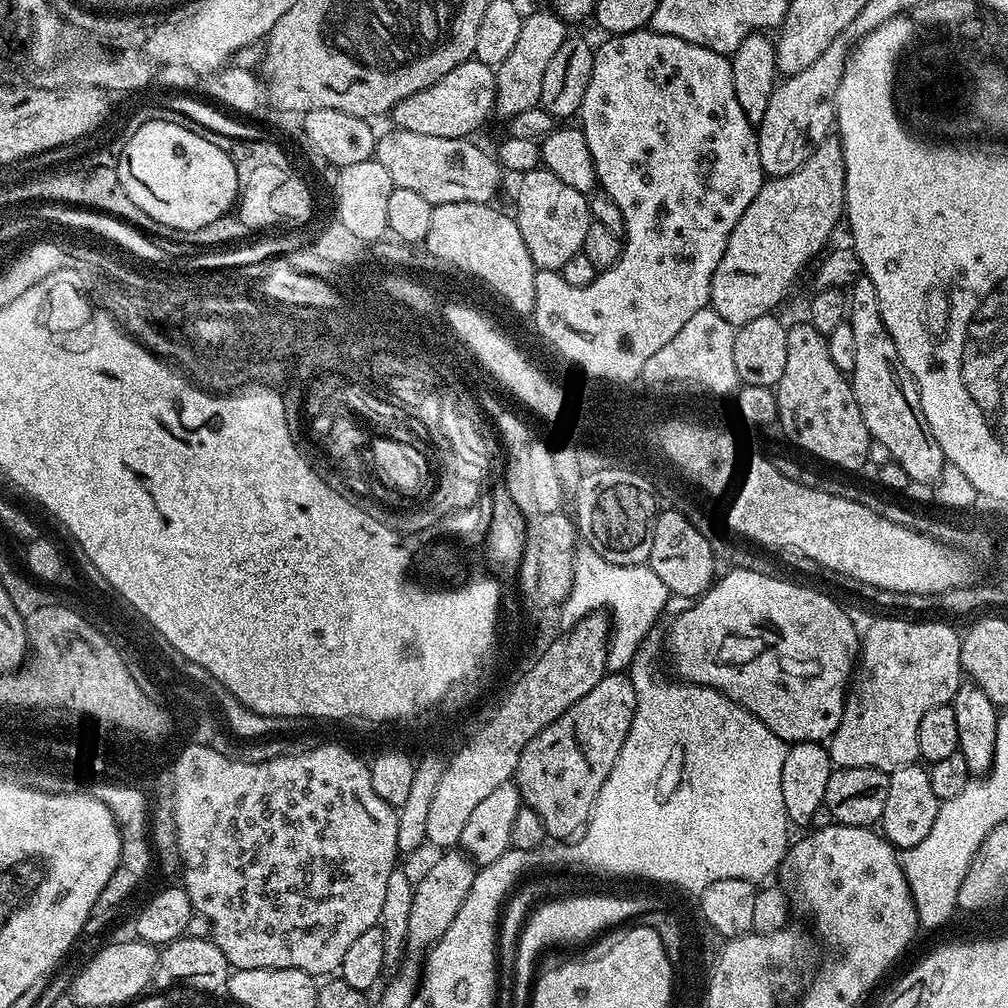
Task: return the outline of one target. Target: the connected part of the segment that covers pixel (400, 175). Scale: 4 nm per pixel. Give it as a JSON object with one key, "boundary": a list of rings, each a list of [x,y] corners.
{"boundary":[[[411,127],[400,128],[377,139],[374,159],[386,166],[395,187],[420,192],[433,206],[458,202],[486,204],[495,201],[502,169],[491,151],[483,152],[472,142],[468,138],[434,138],[418,134]]]}

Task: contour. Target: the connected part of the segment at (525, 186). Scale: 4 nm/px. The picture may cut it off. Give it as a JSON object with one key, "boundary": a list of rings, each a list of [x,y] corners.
{"boundary":[[[543,166],[523,173],[519,180],[514,219],[532,263],[540,270],[563,269],[564,264],[583,249],[586,230],[590,230],[594,222],[588,196],[574,190],[574,186],[566,186],[558,174],[550,174]]]}

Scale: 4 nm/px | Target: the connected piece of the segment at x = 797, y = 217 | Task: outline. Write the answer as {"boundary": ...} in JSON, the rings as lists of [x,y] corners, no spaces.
{"boundary":[[[829,138],[824,140],[816,147],[816,151],[804,163],[797,172],[791,172],[785,176],[777,176],[775,178],[765,179],[764,184],[758,190],[758,194],[754,198],[754,202],[750,202],[750,206],[746,206],[746,210],[742,214],[742,218],[738,222],[738,226],[734,226],[734,230],[730,234],[730,238],[726,242],[726,250],[722,254],[722,262],[718,262],[718,270],[714,270],[712,275],[712,299],[710,307],[718,314],[722,314],[722,318],[726,318],[726,322],[730,322],[733,326],[739,326],[750,322],[754,318],[762,318],[769,315],[784,300],[784,295],[792,288],[792,283],[796,280],[796,275],[804,268],[807,260],[815,261],[821,255],[820,250],[824,243],[832,236],[832,231],[836,228],[836,219],[841,219],[842,205],[844,202],[844,151],[840,148],[839,139]]]}

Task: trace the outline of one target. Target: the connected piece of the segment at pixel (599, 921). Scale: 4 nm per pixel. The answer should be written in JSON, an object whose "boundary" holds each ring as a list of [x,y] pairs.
{"boundary":[[[596,891],[592,892],[592,900],[579,900],[576,894],[561,896],[558,900],[544,900],[537,903],[524,924],[520,941],[516,944],[516,959],[514,961],[514,979],[512,982],[511,999],[516,1001],[530,995],[534,977],[537,975],[536,959],[547,948],[555,944],[584,944],[595,938],[599,932],[612,928],[615,924],[627,925],[635,918],[643,917],[645,912],[657,911],[658,904],[646,904],[647,895],[641,900],[596,900]]]}

